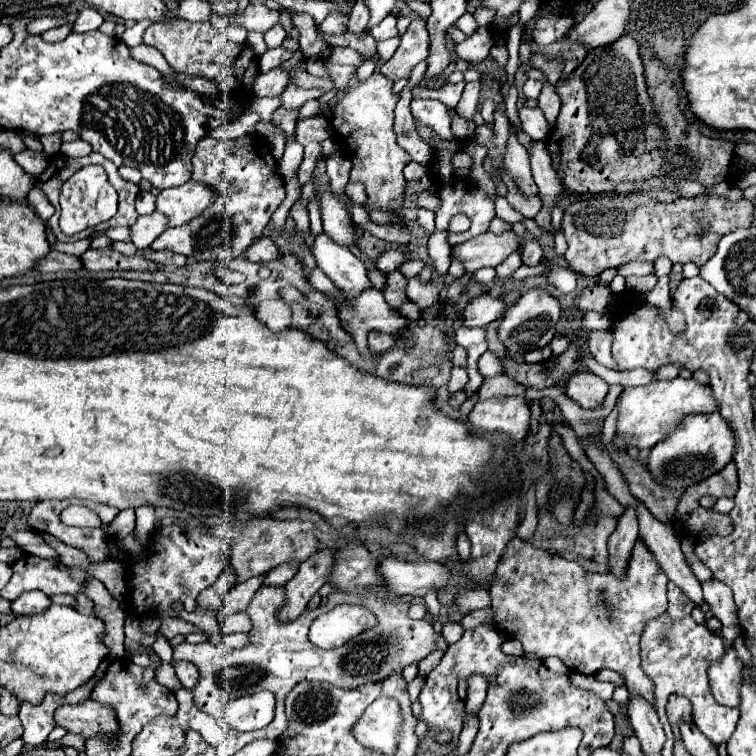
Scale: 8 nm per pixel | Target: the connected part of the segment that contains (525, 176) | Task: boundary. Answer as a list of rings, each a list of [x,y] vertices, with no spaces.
[[[510,132],[508,138],[508,150],[504,154],[504,166],[508,170],[510,176],[514,178],[514,182],[518,184],[518,188],[524,192],[524,196],[534,196],[538,194],[536,182],[532,178],[530,172],[530,161],[526,148],[518,142],[516,134]]]

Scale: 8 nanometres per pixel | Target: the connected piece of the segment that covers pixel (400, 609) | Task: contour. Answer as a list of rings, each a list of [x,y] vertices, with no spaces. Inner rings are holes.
[[[262,586],[252,602],[248,604],[246,613],[254,622],[254,642],[248,642],[244,648],[226,648],[226,646],[214,646],[210,642],[202,644],[180,644],[174,646],[174,660],[190,660],[196,664],[200,678],[204,678],[204,696],[216,696],[216,688],[222,688],[226,694],[248,694],[258,690],[272,690],[278,698],[278,716],[274,718],[270,726],[270,738],[278,738],[288,722],[284,716],[284,698],[286,694],[304,680],[322,680],[332,682],[338,688],[358,688],[368,682],[380,682],[394,674],[400,668],[406,668],[412,662],[420,662],[434,650],[448,650],[448,642],[442,638],[442,634],[436,634],[432,624],[426,620],[412,620],[408,618],[410,604],[406,602],[390,602],[382,596],[370,594],[332,594],[326,604],[304,610],[296,620],[292,622],[280,622],[278,610],[284,604],[284,590],[278,586]],[[352,602],[366,606],[372,610],[378,618],[378,626],[366,630],[358,638],[352,638],[350,644],[342,646],[340,650],[322,650],[310,644],[308,640],[308,628],[318,614],[332,610],[338,604]]]

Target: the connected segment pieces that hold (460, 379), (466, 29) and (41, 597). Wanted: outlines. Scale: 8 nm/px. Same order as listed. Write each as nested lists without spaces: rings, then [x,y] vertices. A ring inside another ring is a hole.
[[[454,366],[452,368],[452,374],[450,374],[450,382],[448,382],[448,390],[450,392],[458,392],[464,388],[464,384],[468,382],[468,374],[466,374],[466,368],[460,368],[460,366]]]
[[[465,13],[454,24],[458,29],[466,35],[471,36],[479,28],[478,23],[472,14]]]
[[[32,590],[32,592],[22,594],[16,602],[12,602],[12,608],[16,614],[40,614],[40,612],[48,610],[50,604],[52,602],[44,592]]]

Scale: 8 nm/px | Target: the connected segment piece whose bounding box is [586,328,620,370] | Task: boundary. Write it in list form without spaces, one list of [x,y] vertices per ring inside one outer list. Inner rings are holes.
[[[604,328],[604,330],[598,330],[598,332],[590,332],[588,338],[588,350],[592,352],[592,356],[606,368],[612,368],[612,370],[620,370],[616,368],[616,362],[612,360],[610,356],[610,344],[612,344],[612,332],[610,328]]]

